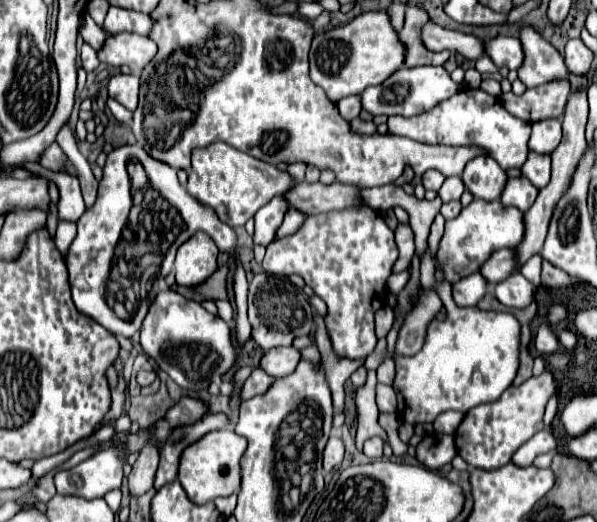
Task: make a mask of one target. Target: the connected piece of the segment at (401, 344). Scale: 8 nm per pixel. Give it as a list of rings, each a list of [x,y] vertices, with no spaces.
[[[422,291],[416,309],[406,317],[404,327],[400,331],[396,353],[394,355],[414,355],[422,347],[422,337],[428,323],[434,319],[436,311],[443,308],[443,303],[434,291]]]

